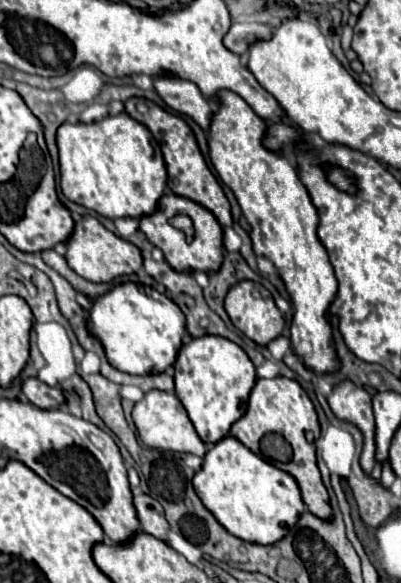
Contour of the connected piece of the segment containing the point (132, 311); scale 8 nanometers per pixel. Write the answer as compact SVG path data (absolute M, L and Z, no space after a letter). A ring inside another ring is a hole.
M132 281L94 297L86 323L88 333L102 343L108 363L130 375L150 375L170 369L186 333L186 319L170 297Z

